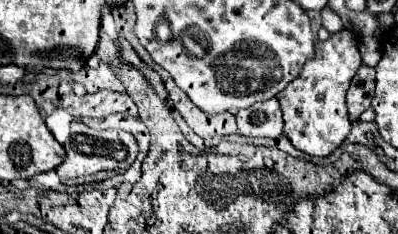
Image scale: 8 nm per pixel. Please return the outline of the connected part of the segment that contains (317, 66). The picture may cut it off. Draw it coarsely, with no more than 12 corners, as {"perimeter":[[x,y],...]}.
{"perimeter":[[359,37],[315,45],[279,95],[285,135],[313,157],[349,135]]}

